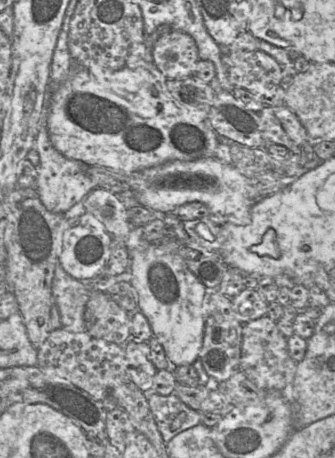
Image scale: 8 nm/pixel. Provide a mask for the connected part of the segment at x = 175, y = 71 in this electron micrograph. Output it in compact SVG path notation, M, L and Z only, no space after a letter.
M182 31L160 36L152 45L152 58L157 69L167 79L192 76L200 60L196 42Z

